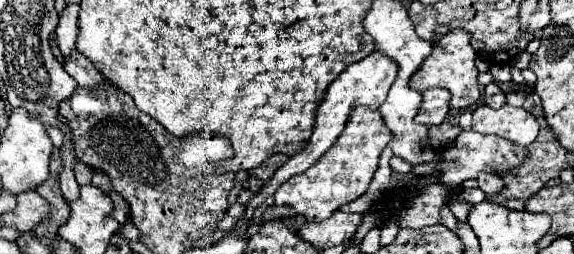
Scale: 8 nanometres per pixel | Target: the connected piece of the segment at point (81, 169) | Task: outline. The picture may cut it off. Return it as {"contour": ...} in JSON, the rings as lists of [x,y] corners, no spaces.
{"contour":[[[77,160],[74,165],[74,173],[76,181],[80,186],[87,185],[91,183],[93,176],[93,169]]]}

